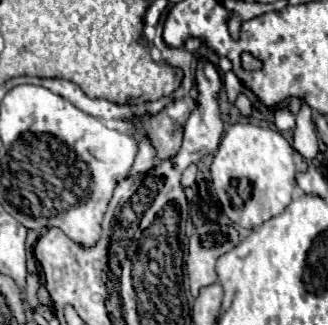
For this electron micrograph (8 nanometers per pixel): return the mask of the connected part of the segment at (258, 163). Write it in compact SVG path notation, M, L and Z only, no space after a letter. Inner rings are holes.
M233 124L225 132L211 164L211 180L215 192L221 194L225 214L243 228L255 228L281 214L291 202L297 184L295 176L291 144L277 130L257 124Z

